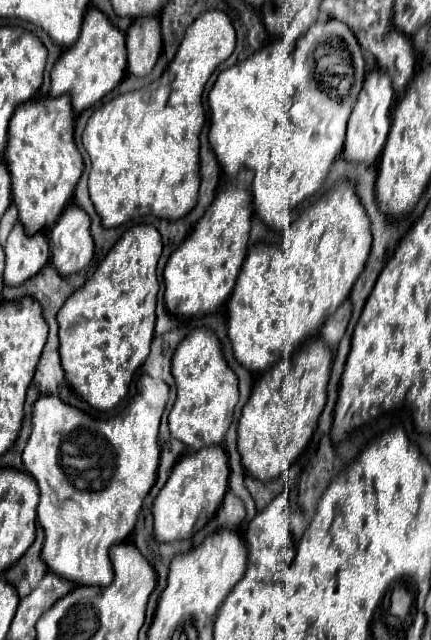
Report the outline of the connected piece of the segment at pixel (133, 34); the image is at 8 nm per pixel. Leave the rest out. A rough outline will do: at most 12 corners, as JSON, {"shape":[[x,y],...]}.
{"shape":[[157,16],[127,30],[127,70],[147,76],[161,54]]}

